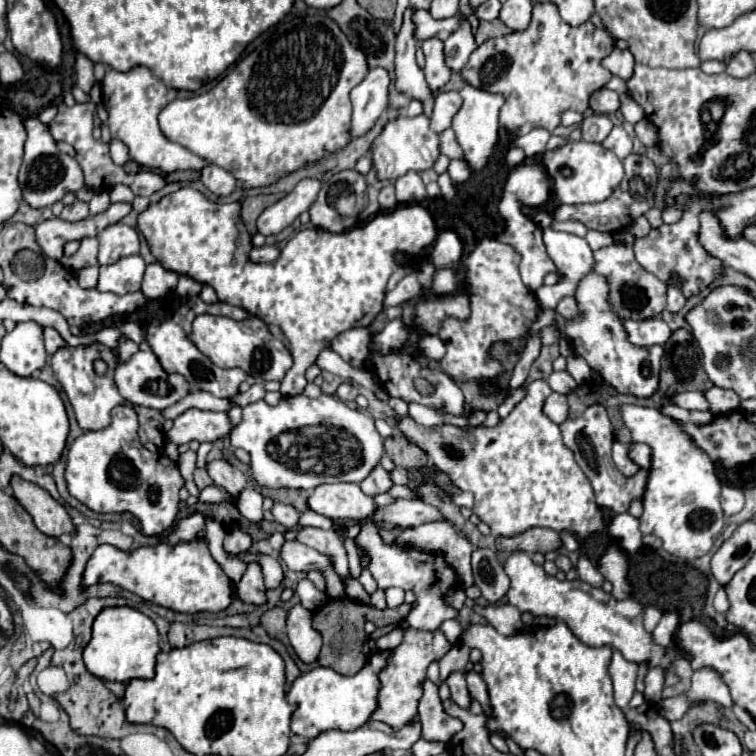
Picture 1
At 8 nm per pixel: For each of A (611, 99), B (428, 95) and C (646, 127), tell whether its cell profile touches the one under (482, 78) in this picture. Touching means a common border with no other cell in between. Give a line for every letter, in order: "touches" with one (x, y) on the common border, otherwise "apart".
A: touches (593, 93)
B: apart
C: apart

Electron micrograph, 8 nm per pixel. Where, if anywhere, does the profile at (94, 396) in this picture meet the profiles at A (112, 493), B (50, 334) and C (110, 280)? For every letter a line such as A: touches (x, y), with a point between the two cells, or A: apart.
A: touches (109, 419)
B: touches (57, 349)
C: apart

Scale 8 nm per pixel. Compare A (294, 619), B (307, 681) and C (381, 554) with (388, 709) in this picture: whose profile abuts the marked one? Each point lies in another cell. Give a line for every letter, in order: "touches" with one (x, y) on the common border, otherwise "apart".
A: apart
B: touches (379, 684)
C: touches (424, 629)

